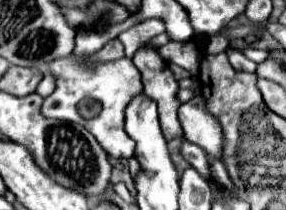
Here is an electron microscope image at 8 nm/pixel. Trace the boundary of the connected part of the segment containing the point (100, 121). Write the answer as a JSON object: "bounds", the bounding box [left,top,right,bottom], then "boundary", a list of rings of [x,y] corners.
{"bounds":[42,52,142,158],"boundary":[[[72,52],[66,58],[50,62],[50,74],[56,78],[56,90],[44,98],[42,114],[46,118],[58,118],[66,122],[78,122],[94,134],[98,144],[114,158],[130,158],[134,154],[134,140],[124,130],[124,108],[132,96],[142,92],[140,72],[130,58],[104,62],[96,66],[84,66]]]}

